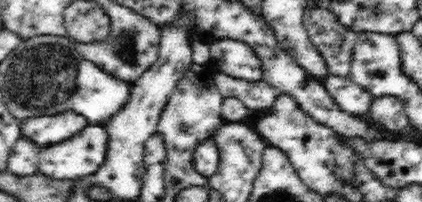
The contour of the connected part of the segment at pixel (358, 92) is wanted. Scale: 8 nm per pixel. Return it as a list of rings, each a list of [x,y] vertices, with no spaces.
[[[327,75],[319,81],[343,112],[359,117],[367,115],[375,96],[361,85],[355,84],[349,76]]]

